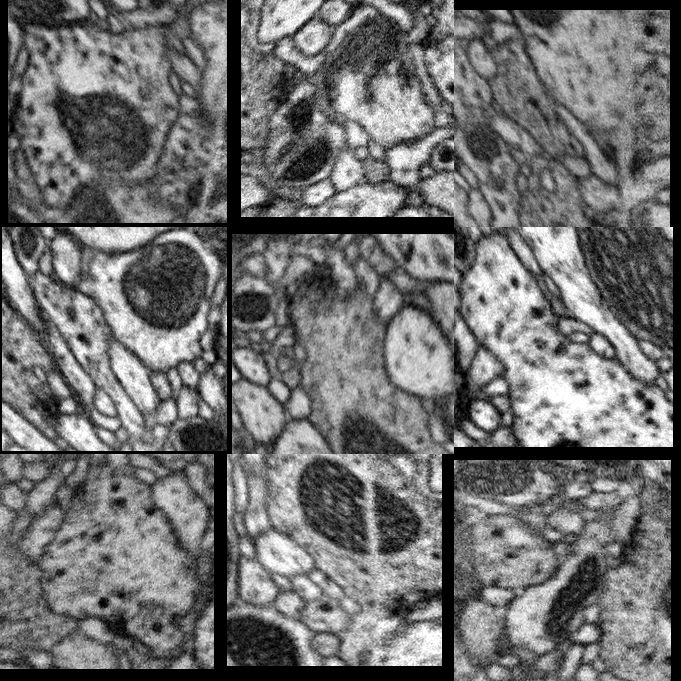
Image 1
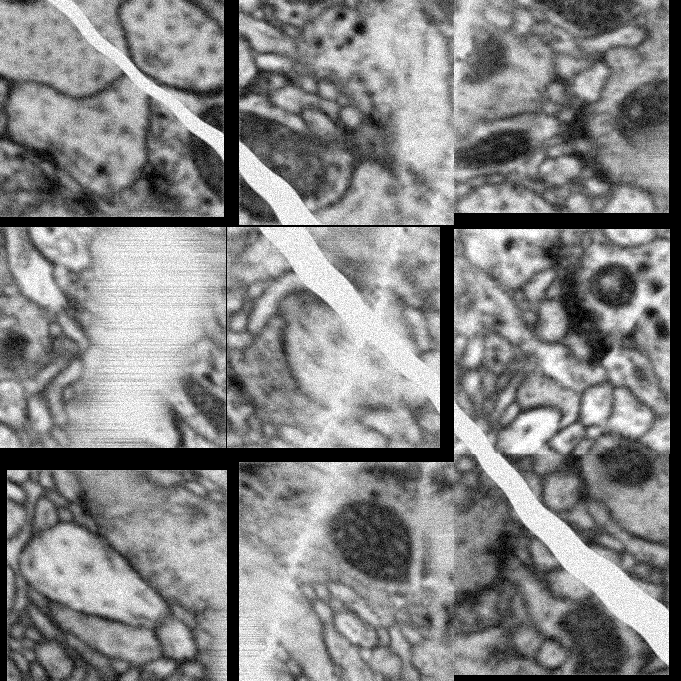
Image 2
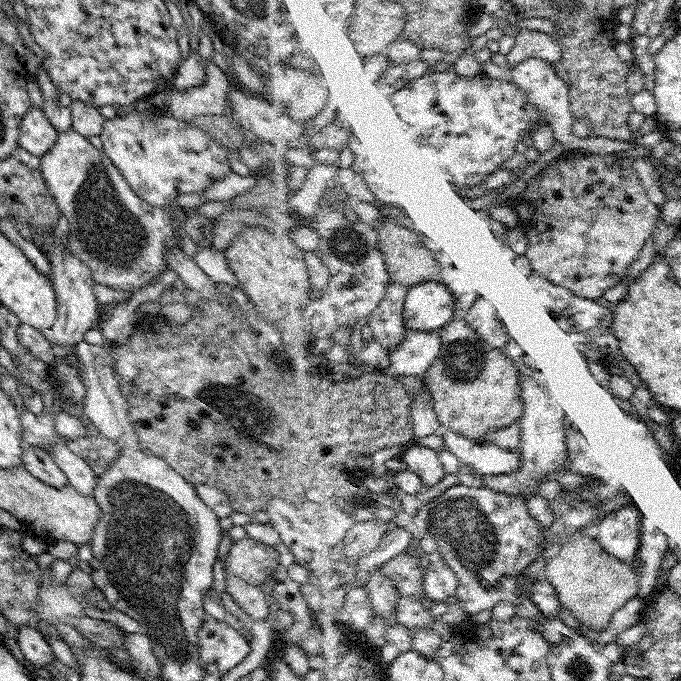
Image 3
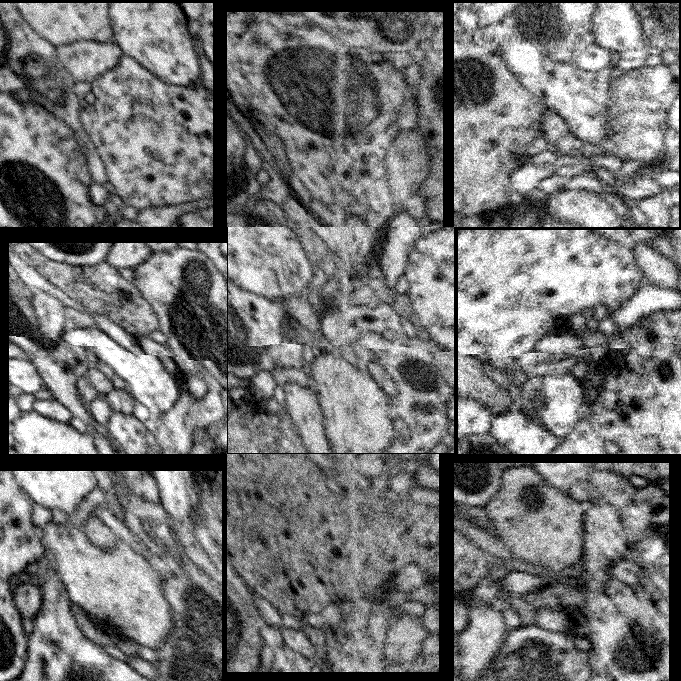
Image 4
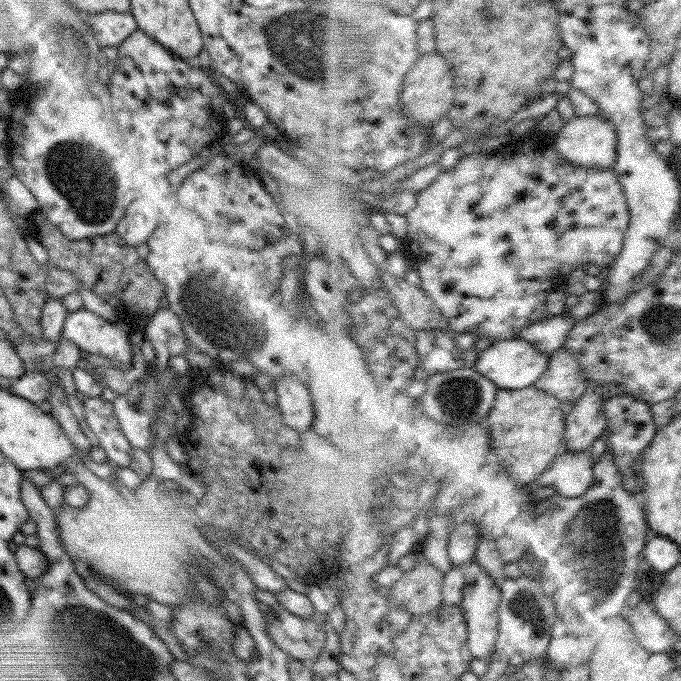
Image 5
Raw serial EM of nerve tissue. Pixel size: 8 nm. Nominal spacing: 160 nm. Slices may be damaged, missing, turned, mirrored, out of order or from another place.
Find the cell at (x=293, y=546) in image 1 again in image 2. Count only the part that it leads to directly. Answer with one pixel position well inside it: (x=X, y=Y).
(x=351, y=626)

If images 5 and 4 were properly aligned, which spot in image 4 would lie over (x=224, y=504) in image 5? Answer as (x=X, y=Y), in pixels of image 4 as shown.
(x=232, y=527)

